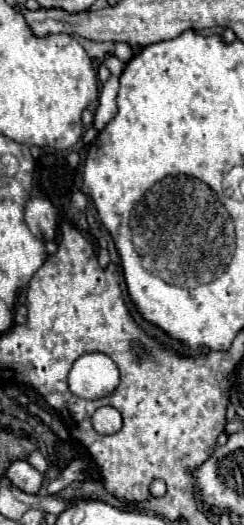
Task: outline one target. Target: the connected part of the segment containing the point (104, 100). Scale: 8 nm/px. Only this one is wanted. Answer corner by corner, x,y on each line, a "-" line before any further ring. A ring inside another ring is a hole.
111,76
103,84
103,90
99,94
99,108
97,108
95,120
93,120
93,126
97,130
103,130
113,120
113,116
117,114
117,104
115,104
117,90
119,90
119,78
117,76

